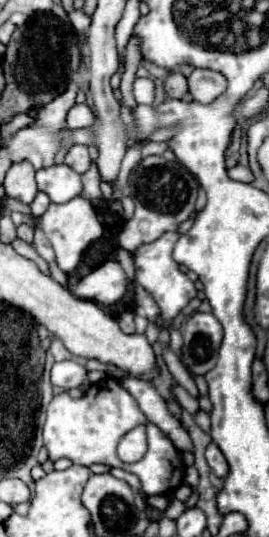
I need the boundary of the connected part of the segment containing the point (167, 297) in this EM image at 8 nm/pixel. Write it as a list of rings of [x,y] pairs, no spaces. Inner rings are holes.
[[[176,231],[164,233],[158,241],[140,245],[140,249],[136,251],[136,259],[134,259],[134,265],[136,265],[136,281],[150,291],[150,295],[156,299],[156,303],[162,309],[162,321],[160,321],[160,325],[170,323],[188,305],[188,301],[192,297],[196,297],[194,283],[180,271],[178,263],[172,259],[172,249],[174,249],[178,237],[180,235]]]

